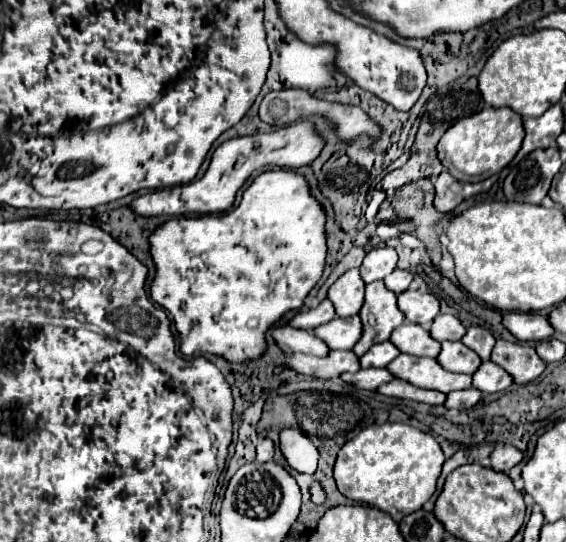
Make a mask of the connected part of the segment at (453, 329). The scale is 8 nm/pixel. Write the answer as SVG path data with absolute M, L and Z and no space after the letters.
M440 314L440 316L434 318L430 334L438 342L444 342L444 340L462 340L462 336L466 334L466 328L462 326L462 322L456 316Z

